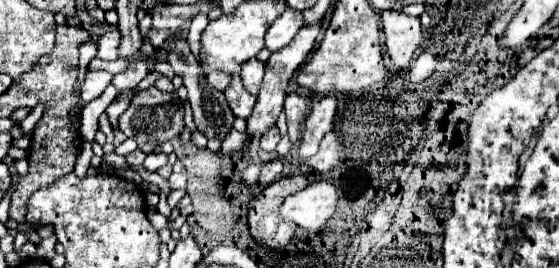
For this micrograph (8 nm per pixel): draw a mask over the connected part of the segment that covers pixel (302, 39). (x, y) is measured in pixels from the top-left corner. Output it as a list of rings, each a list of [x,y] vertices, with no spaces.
[[[317,24],[317,26],[303,26],[297,32],[297,36],[293,38],[291,44],[287,44],[285,48],[281,48],[275,54],[271,54],[271,58],[267,60],[267,64],[265,64],[265,78],[263,78],[263,84],[261,84],[261,92],[257,96],[257,104],[253,108],[253,114],[247,118],[247,140],[249,142],[261,138],[271,126],[275,126],[277,116],[283,110],[283,100],[287,96],[289,80],[295,74],[295,70],[305,62],[305,58],[311,52],[311,48],[315,46],[315,40],[317,40],[319,30],[321,30],[321,24]]]

